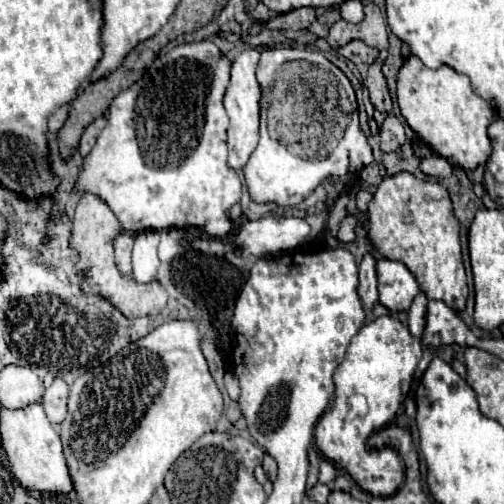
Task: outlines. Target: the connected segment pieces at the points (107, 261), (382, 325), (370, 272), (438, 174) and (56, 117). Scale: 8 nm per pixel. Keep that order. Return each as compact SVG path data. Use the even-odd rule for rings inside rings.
M82 195L80 203L76 207L76 215L72 221L72 239L70 247L78 253L78 275L82 279L82 291L102 295L106 301L110 301L116 309L120 309L126 317L146 317L146 315L158 315L166 307L166 291L164 287L154 281L152 285L140 285L134 279L124 281L120 277L116 265L114 265L114 249L112 239L122 231L120 221L116 215L108 209L104 201L100 201L94 195Z
M386 315L364 325L356 337L352 337L344 361L334 371L334 403L316 425L316 447L370 495L390 497L404 483L404 465L397 451L392 447L370 451L366 441L374 431L394 419L410 389L420 357L420 341L406 325Z
M366 255L358 267L360 273L360 285L358 285L358 295L362 299L362 305L366 311L372 311L374 305L378 303L378 291L376 291L376 257Z
M432 155L432 157L428 157L428 159L422 159L420 171L422 171L424 175L434 177L434 179L444 179L444 177L448 177L448 175L452 173L452 165L448 163L448 159L438 157L438 155Z
M62 105L50 119L48 119L48 131L50 133L58 133L60 131L60 127L64 125L64 121L66 121L66 117L68 117L68 105Z

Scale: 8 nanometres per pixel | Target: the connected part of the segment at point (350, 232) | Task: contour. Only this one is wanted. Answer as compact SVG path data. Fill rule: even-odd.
M346 217L346 219L342 221L340 233L338 233L338 241L340 241L340 243L350 243L350 241L354 241L354 225L356 225L356 217Z

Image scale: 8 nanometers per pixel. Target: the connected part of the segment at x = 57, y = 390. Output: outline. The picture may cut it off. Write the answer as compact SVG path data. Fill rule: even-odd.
M60 377L54 379L54 383L44 391L42 407L50 419L50 423L62 423L66 417L66 401L68 401L70 387L60 381Z

